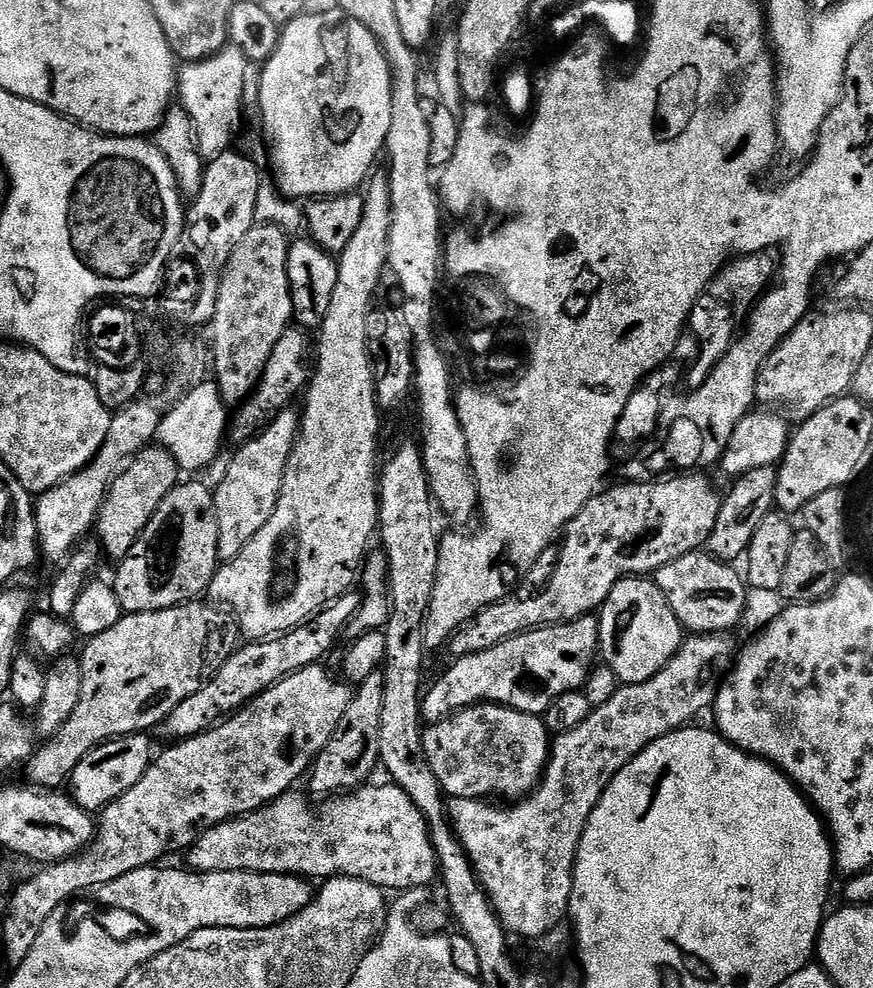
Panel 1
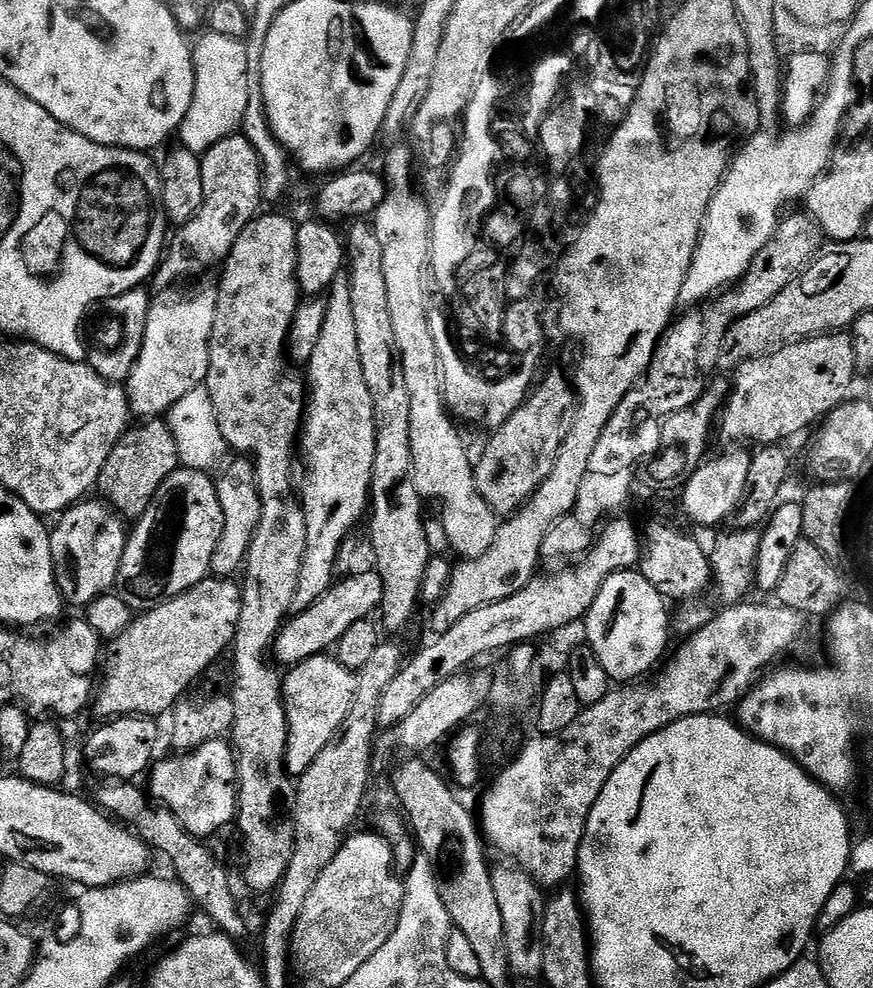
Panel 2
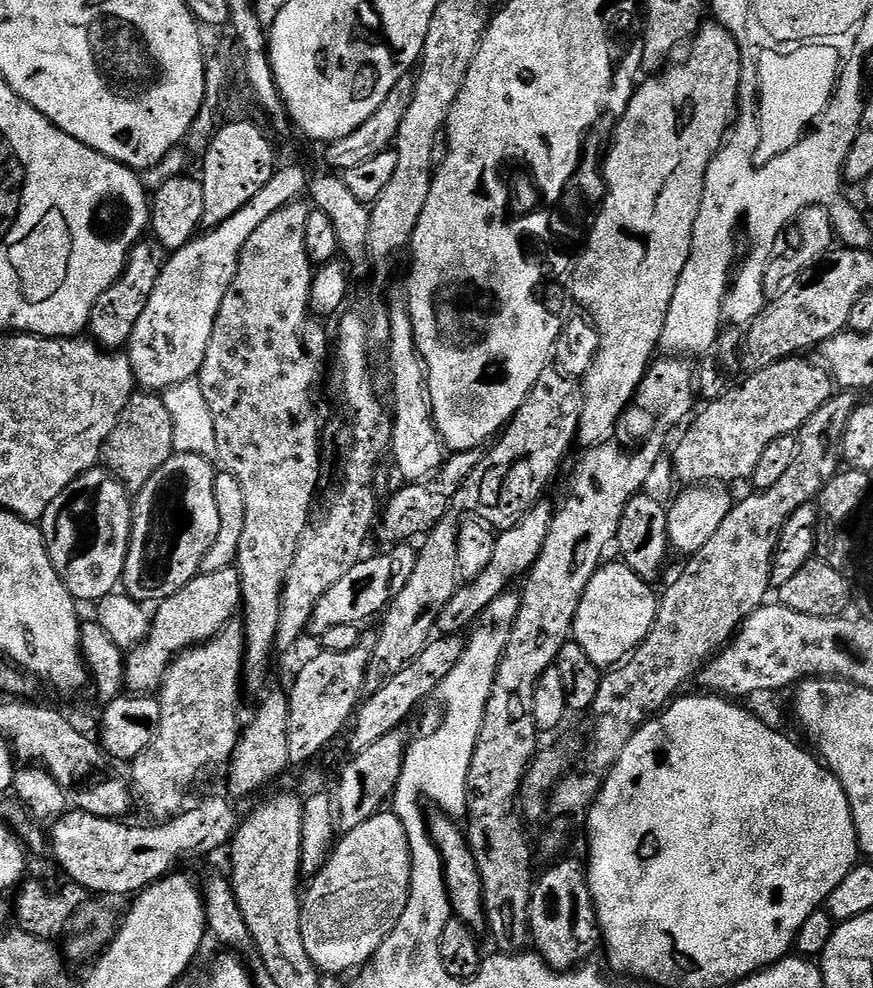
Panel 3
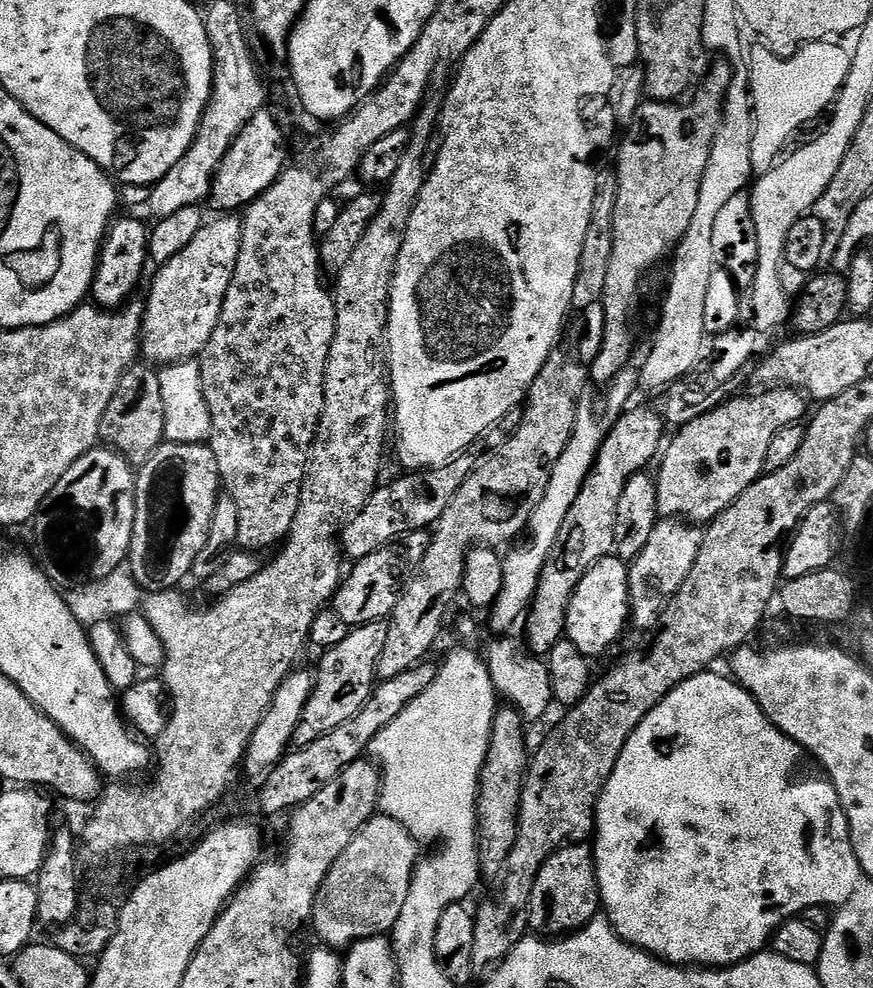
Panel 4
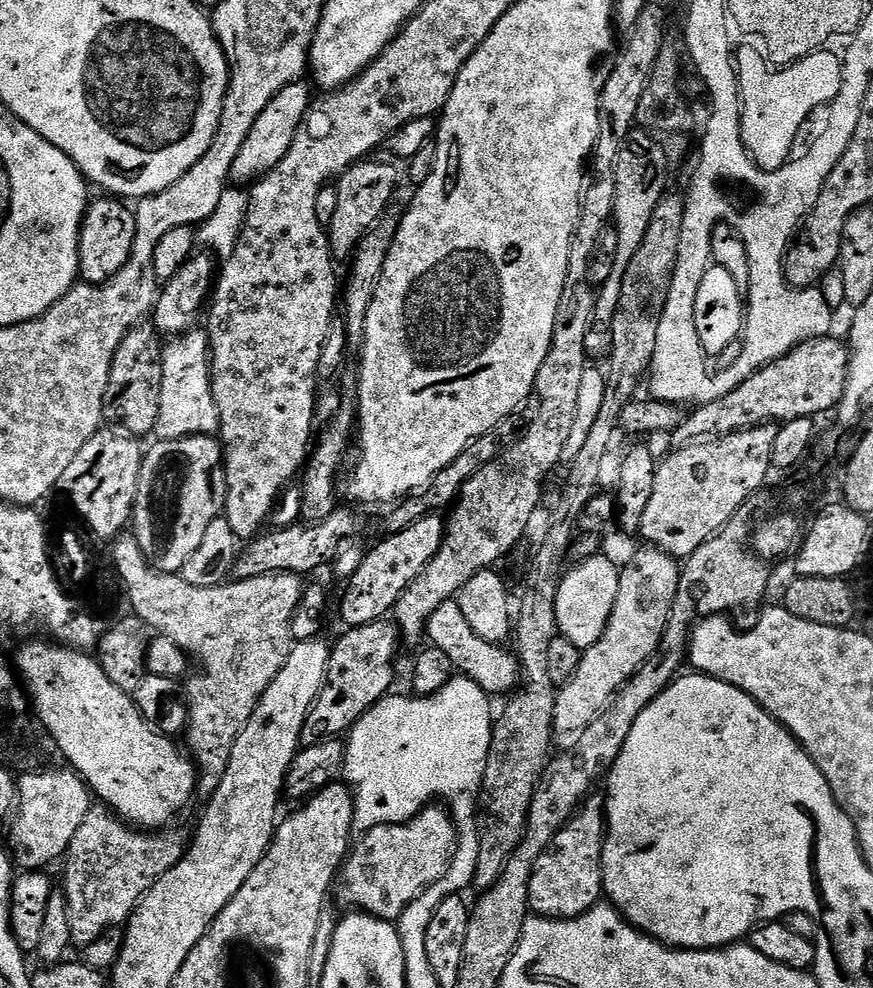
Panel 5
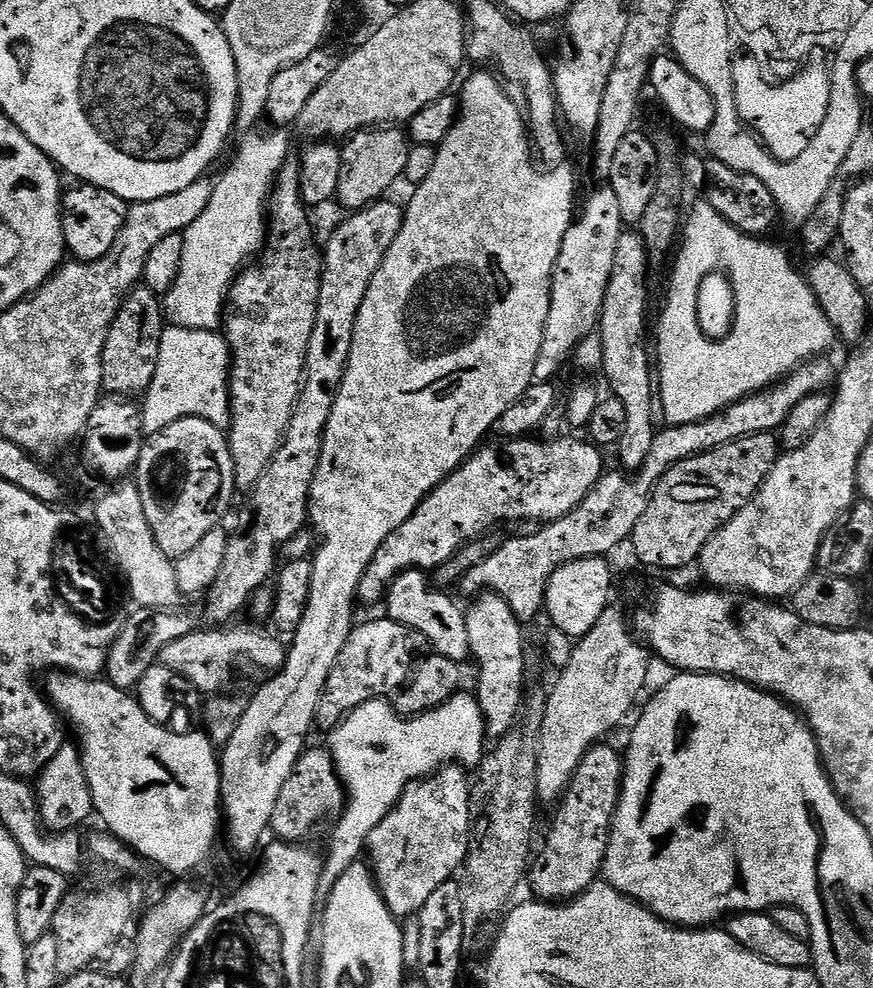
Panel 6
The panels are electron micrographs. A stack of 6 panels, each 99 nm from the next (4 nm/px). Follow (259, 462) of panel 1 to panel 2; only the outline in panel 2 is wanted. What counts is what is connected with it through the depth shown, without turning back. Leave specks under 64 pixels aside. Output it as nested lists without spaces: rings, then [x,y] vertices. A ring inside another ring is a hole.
[[[236,458],[230,464],[216,480],[218,502],[222,502],[222,538],[218,538],[218,550],[214,550],[214,558],[210,558],[210,573],[216,578],[232,578],[243,569],[254,530],[260,521],[260,495],[256,485],[256,469],[252,467],[251,459]]]

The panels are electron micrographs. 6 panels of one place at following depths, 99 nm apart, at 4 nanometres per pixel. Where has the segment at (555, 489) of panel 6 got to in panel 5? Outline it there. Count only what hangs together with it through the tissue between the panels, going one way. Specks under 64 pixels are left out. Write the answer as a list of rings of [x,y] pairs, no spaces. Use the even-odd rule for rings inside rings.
[[[443,515],[424,516],[401,532],[385,535],[385,540],[377,548],[363,553],[358,570],[353,576],[347,577],[345,584],[348,585],[345,586],[344,597],[340,600],[340,616],[349,629],[385,619],[395,609],[398,598],[410,586],[410,582],[414,582],[414,578],[422,574],[430,558],[438,554],[445,523]]]

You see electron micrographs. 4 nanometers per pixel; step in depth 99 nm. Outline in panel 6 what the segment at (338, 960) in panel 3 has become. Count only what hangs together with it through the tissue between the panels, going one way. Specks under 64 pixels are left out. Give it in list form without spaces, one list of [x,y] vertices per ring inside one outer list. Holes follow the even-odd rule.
[[[445,766],[439,772],[410,784],[390,814],[370,834],[366,852],[372,855],[376,884],[393,916],[415,917],[442,882],[463,869],[472,843],[472,790],[469,773],[460,766]]]

